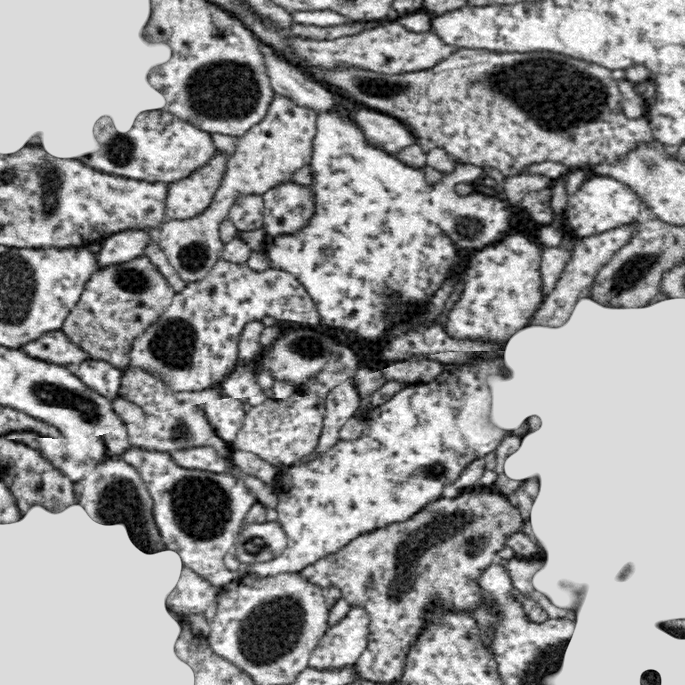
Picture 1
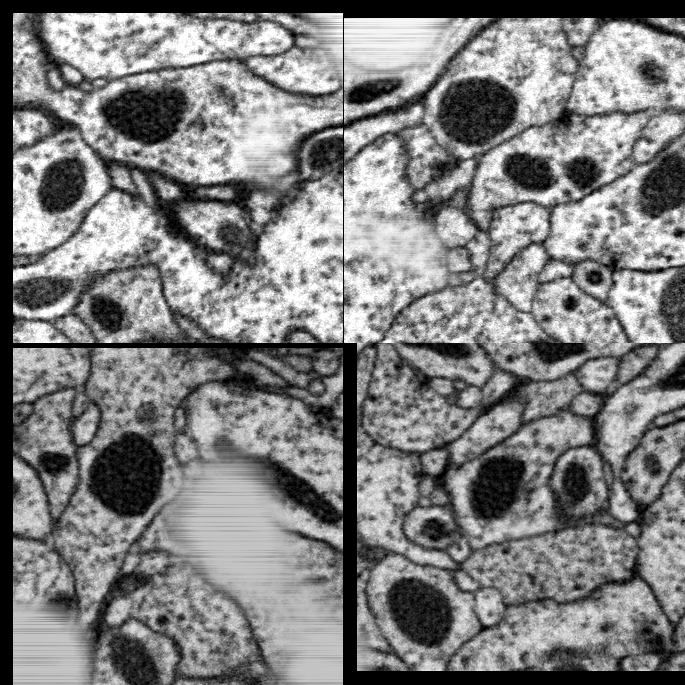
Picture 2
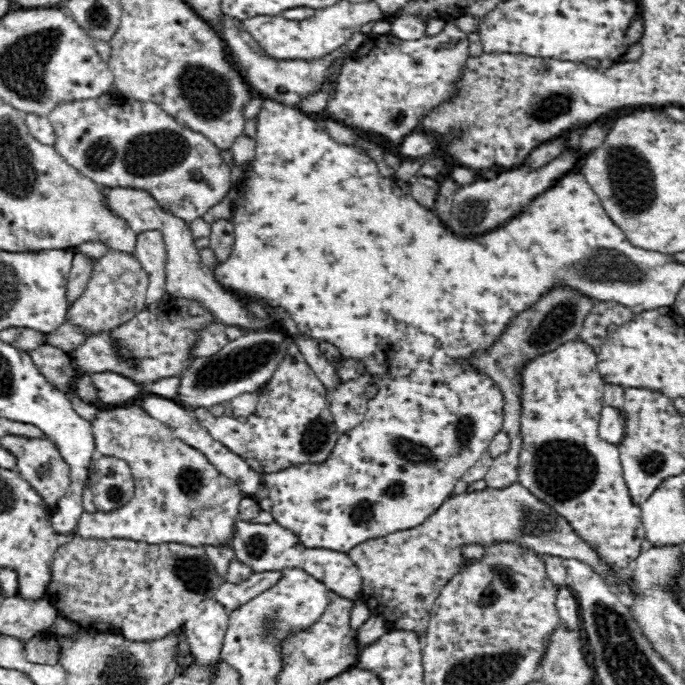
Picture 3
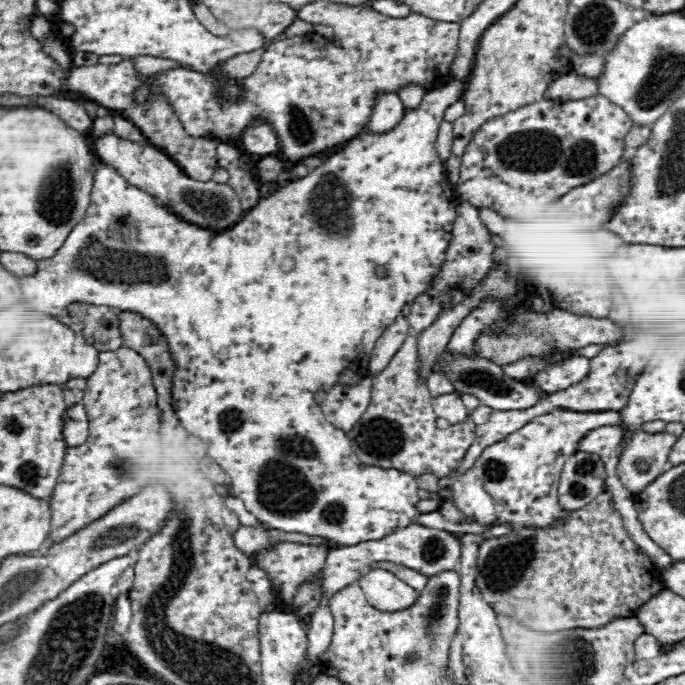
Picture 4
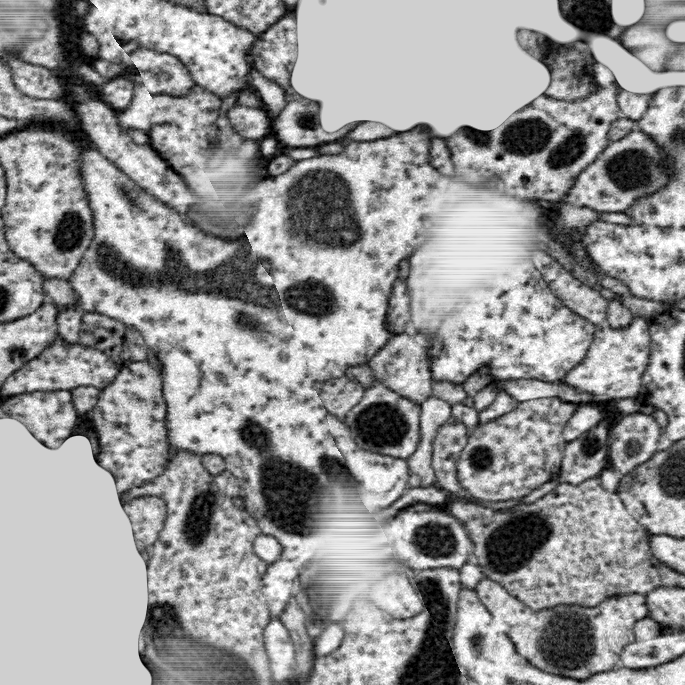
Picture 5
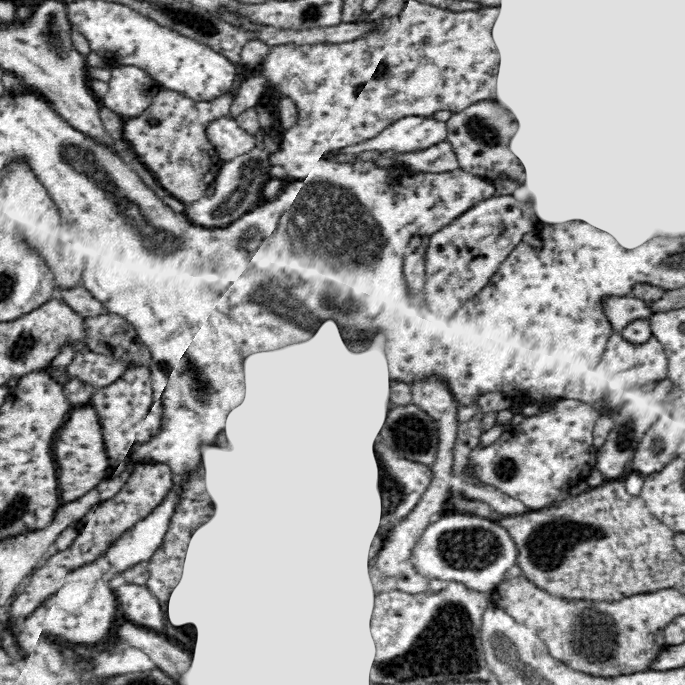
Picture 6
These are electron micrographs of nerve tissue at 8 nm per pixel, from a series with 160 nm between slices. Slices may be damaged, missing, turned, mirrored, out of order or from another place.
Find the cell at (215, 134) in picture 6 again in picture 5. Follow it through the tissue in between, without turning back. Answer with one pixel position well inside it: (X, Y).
(252, 124)

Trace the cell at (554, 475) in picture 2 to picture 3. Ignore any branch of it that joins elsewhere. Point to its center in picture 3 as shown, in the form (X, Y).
(112, 486)

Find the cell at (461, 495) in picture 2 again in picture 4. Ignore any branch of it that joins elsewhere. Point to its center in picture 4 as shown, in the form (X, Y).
(514, 483)

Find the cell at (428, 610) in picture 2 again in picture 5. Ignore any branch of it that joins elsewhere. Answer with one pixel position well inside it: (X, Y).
(394, 593)

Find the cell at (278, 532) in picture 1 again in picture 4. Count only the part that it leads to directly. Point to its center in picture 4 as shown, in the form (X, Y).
(428, 551)

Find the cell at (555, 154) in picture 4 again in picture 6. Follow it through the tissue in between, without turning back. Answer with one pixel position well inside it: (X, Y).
(494, 140)

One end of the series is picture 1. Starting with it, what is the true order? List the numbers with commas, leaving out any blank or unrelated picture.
1, 2, 3, 4, 5, 6

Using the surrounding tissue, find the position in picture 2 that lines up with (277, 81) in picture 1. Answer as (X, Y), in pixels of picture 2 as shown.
(421, 101)

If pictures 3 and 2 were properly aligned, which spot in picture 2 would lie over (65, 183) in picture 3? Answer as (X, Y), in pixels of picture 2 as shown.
(620, 200)

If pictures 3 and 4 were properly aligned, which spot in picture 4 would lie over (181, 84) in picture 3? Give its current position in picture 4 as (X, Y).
(503, 84)

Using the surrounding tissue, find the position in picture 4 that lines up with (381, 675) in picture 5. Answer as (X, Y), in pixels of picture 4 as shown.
(372, 661)

